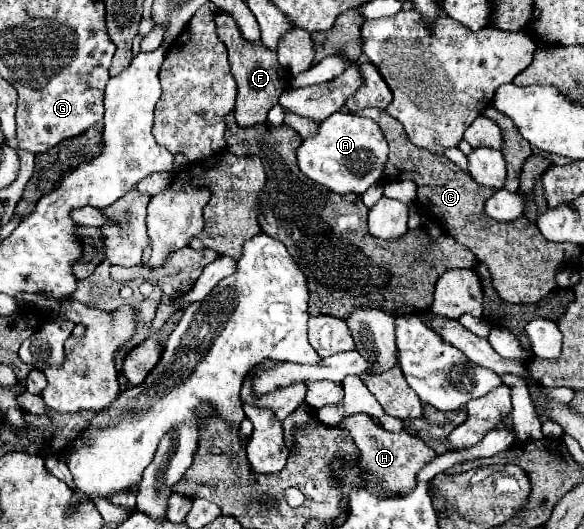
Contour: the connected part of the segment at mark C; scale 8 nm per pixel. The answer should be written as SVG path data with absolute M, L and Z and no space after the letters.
M365 108L357 110L355 114L373 118L383 130L385 140L389 142L389 160L385 164L381 180L413 180L417 184L415 204L435 214L445 234L465 244L475 254L475 258L489 268L493 288L505 302L533 304L557 288L555 274L567 264L565 244L549 242L539 232L535 222L527 220L525 216L519 216L513 222L497 222L489 218L485 214L485 202L497 190L475 184L467 172L463 172L443 154L433 154L429 150L413 146L397 118L391 118L385 110Z

